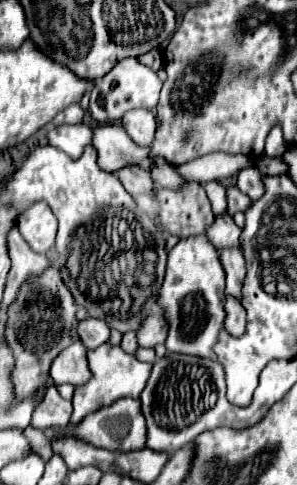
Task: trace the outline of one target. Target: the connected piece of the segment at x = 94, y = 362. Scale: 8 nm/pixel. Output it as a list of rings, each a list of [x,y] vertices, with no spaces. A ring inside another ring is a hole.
[[[103,344],[95,350],[89,350],[89,368],[93,372],[91,380],[85,386],[75,388],[73,414],[71,414],[69,426],[77,426],[87,414],[97,412],[105,406],[111,406],[119,398],[125,398],[125,396],[139,398],[139,394],[143,392],[143,388],[149,380],[149,374],[151,374],[151,364],[139,362],[133,354],[127,354],[119,346],[113,346],[113,344]]]

